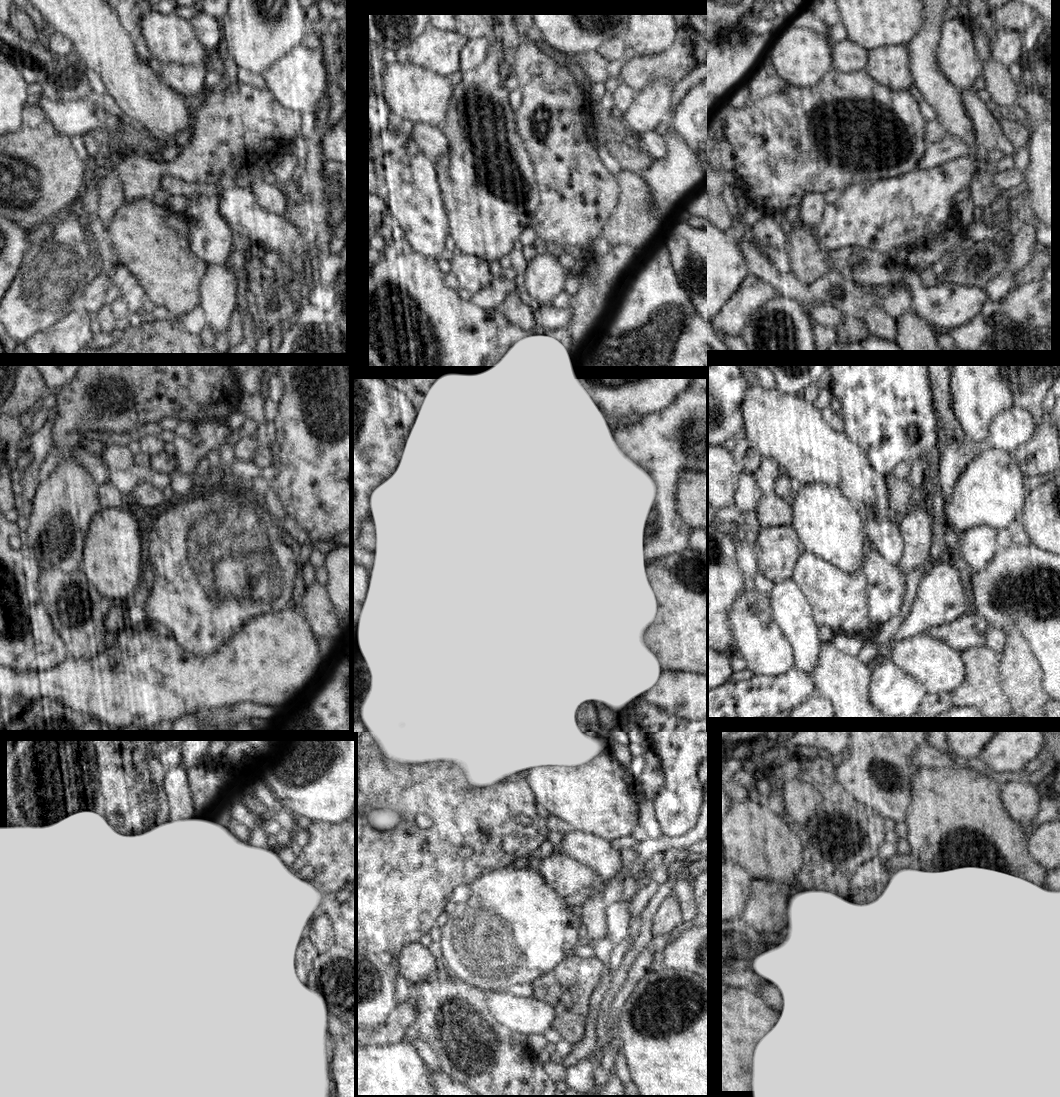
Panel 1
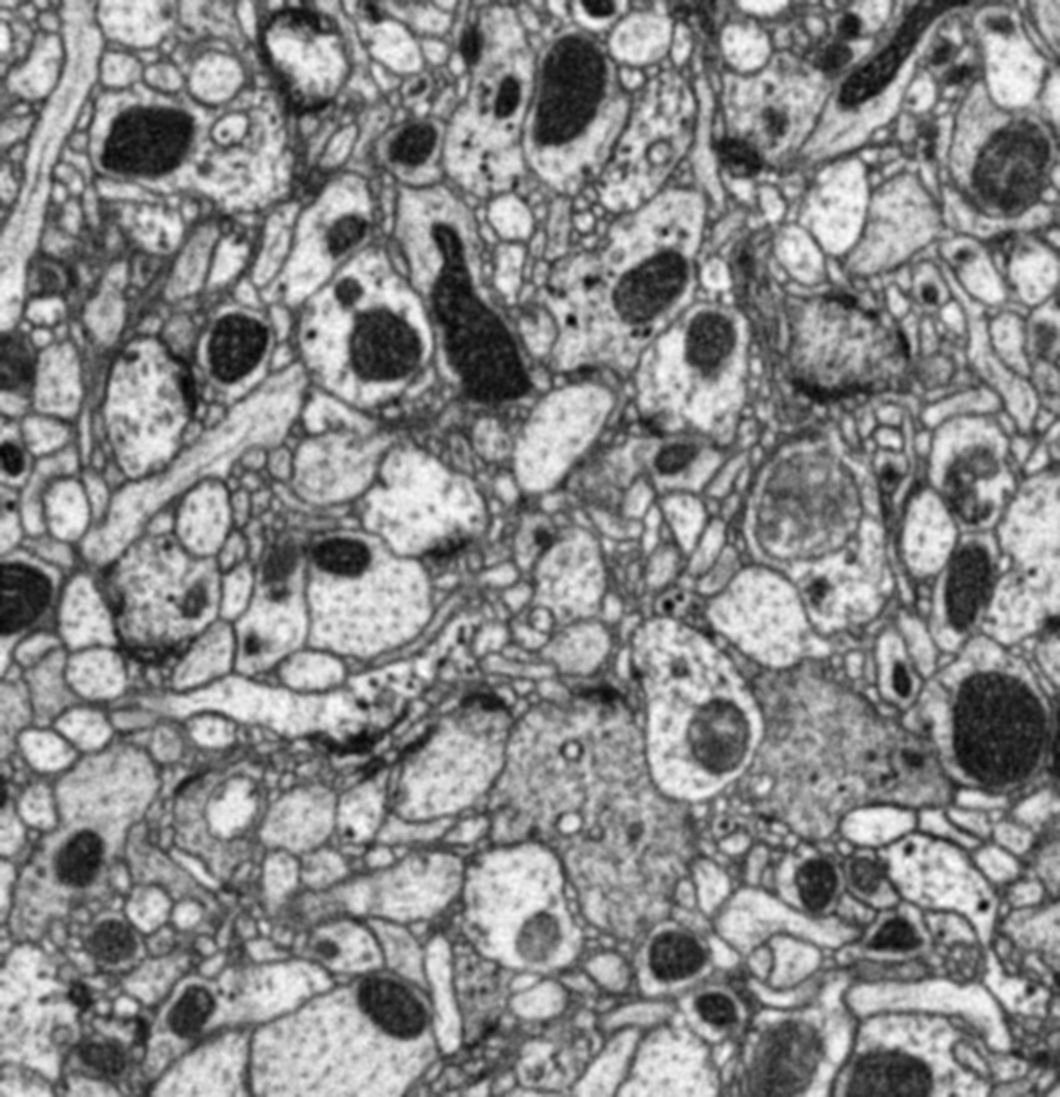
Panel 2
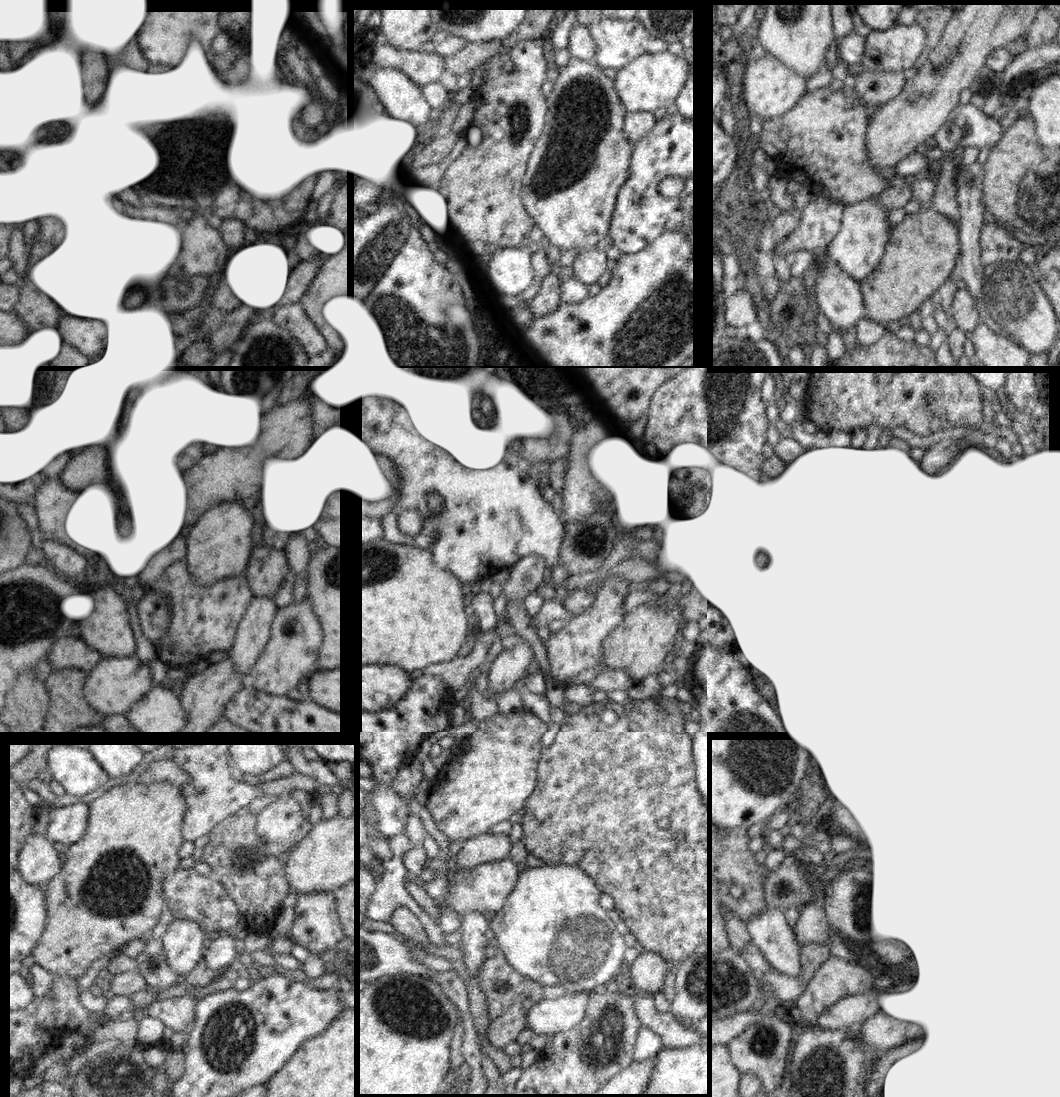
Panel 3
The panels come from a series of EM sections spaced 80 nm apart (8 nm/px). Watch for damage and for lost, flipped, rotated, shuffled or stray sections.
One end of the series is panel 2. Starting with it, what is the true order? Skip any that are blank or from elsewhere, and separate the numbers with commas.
2, 3, 1

